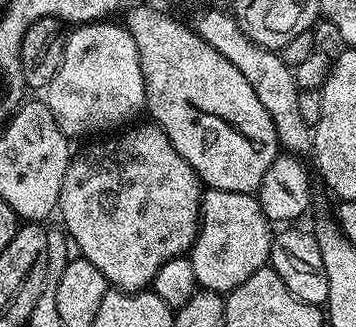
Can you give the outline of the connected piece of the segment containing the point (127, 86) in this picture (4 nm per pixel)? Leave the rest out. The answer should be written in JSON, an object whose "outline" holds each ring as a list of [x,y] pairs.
{"outline":[[[83,23],[80,24],[78,27],[72,28],[75,30],[73,30],[72,33],[70,30],[70,32],[66,34],[65,40],[63,42],[63,58],[61,59],[61,67],[57,67],[57,75],[53,75],[53,79],[49,84],[47,84],[47,88],[45,90],[45,100],[47,102],[47,106],[49,107],[49,111],[53,111],[53,119],[57,119],[57,127],[59,128],[59,130],[61,130],[61,132],[63,132],[63,134],[66,137],[68,137],[68,139],[76,139],[75,137],[87,137],[87,136],[88,136],[87,138],[90,138],[92,135],[95,135],[95,134],[90,135],[90,133],[95,133],[98,131],[98,129],[111,129],[107,131],[118,130],[120,127],[126,126],[128,123],[134,122],[136,118],[138,118],[135,116],[137,116],[139,112],[141,114],[144,112],[147,103],[147,88],[145,87],[145,83],[143,82],[143,72],[141,71],[141,63],[139,62],[139,52],[137,51],[137,45],[135,43],[135,40],[133,39],[131,32],[122,24],[119,25],[107,25],[107,24],[111,24],[111,23]]]}

